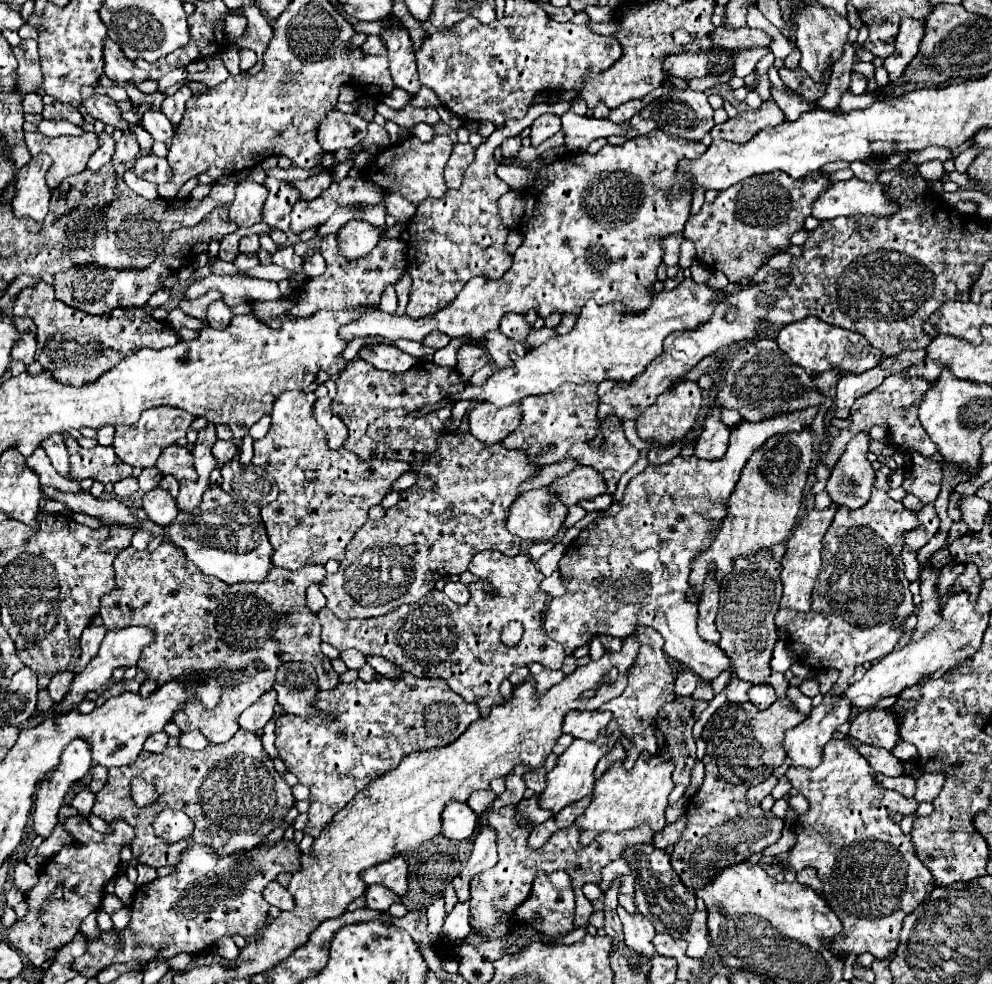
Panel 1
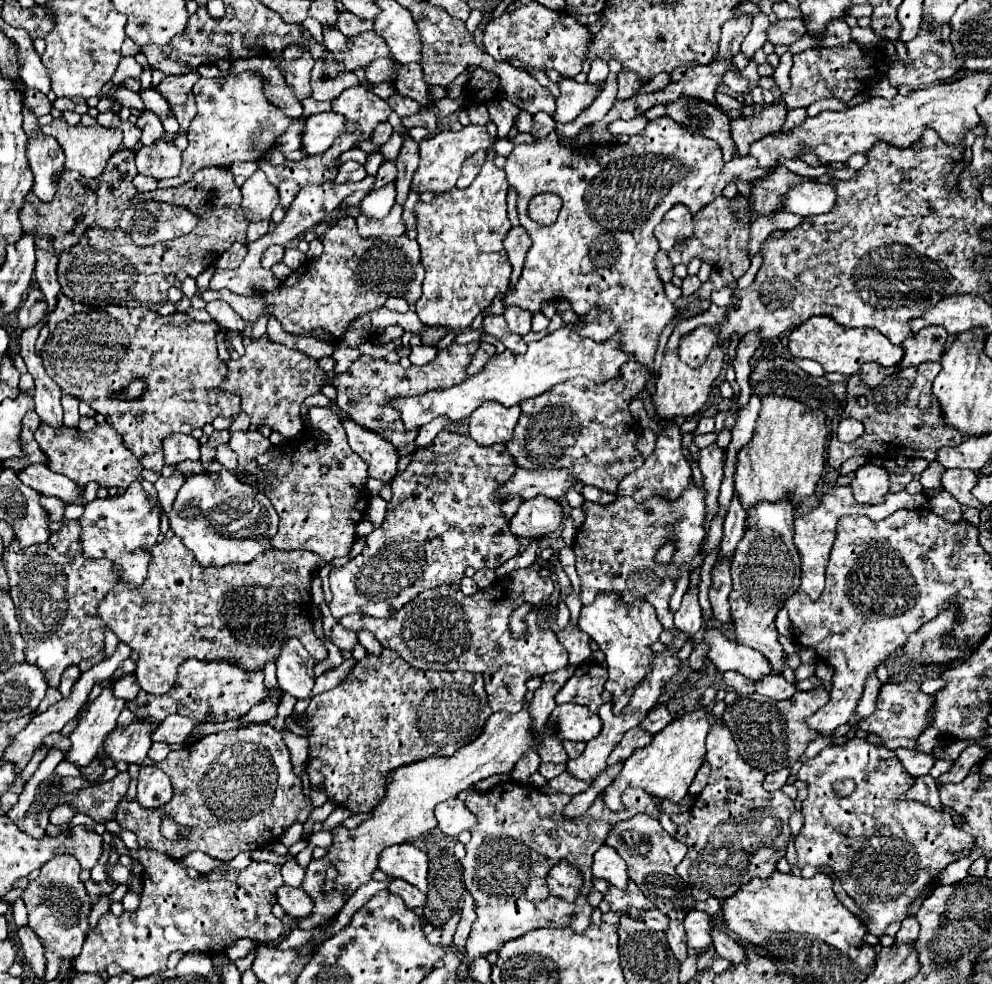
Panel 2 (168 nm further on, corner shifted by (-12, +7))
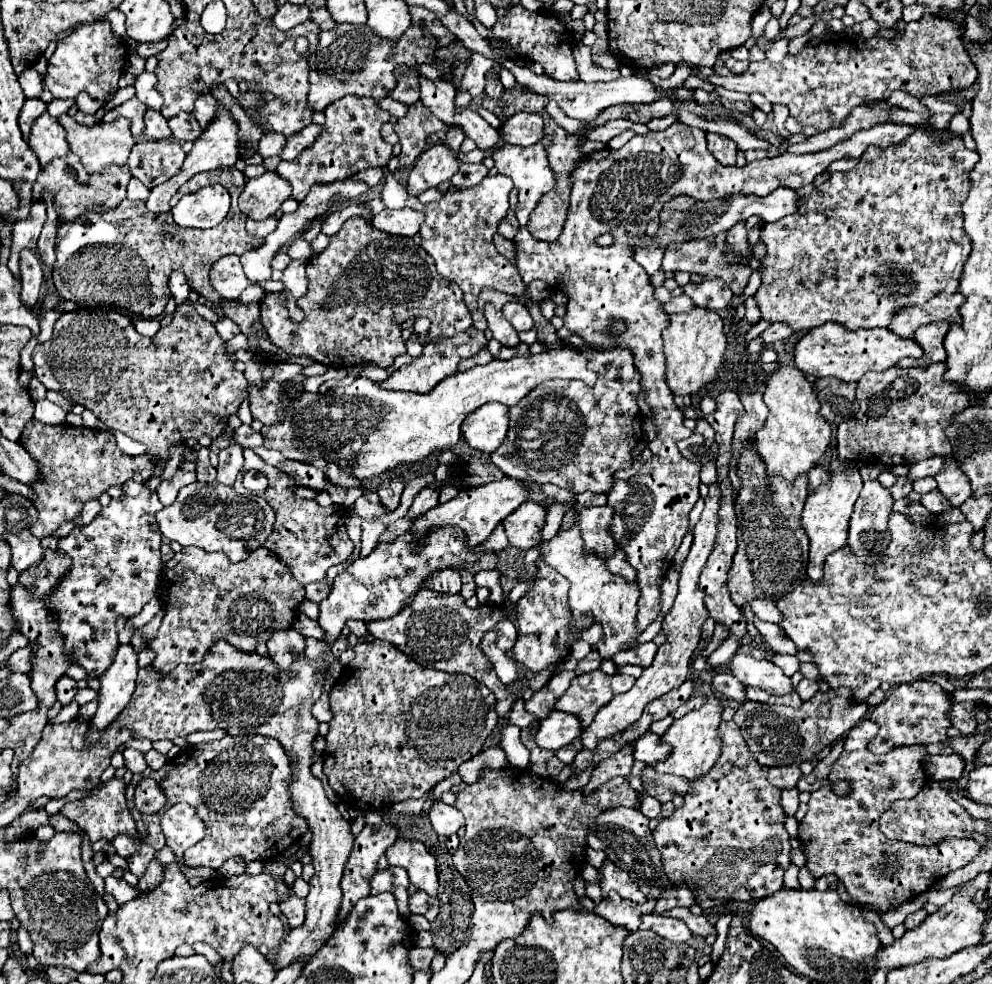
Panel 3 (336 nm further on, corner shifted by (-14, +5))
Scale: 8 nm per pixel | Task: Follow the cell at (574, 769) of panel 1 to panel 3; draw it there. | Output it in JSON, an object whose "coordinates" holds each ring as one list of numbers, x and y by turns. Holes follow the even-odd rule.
{"coordinates":[[710,485,710,493,706,497,706,507,702,511,702,517,700,521,696,523,694,527,694,543,692,543,692,549,686,557,686,561,682,563,680,567,680,579,678,579,678,595,676,595,676,601,672,605,672,609,666,613,664,617,664,633,666,633,666,645,662,645,658,651,656,651,656,657,652,661,650,667,646,667,642,671,642,675,636,679,634,687,628,691,628,693,622,693,622,695,616,695,612,699,612,703,604,705,592,725,584,731,584,735,580,737,584,747,586,749,594,749,598,741,618,733,618,731,624,731,626,727,630,727,632,723,636,723,644,711,644,707,666,695,668,691,680,687,684,681,686,681,686,675,688,675,688,669,690,669,690,659,692,659,692,653,694,649,698,647,700,643,700,635,702,635,702,625,704,621,710,617,706,605,704,605,704,593,700,591,698,587,698,577,700,577,700,571,708,559,708,555,712,553,712,543,716,539,716,511,720,507,720,489,716,485]]}

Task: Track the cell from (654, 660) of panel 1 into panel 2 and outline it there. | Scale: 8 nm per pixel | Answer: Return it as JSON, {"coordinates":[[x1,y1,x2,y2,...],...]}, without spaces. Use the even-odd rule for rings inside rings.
{"coordinates":[[600,593,592,605,582,607,578,625,584,633,588,633,600,647,600,651,606,653,606,663,608,663,608,681,606,681,606,691,612,693,612,711,620,713,624,709,636,689,636,685,646,679,652,673,652,659,654,651,650,645,658,641,662,629,662,623,658,621,654,607,646,601,638,601,636,605,628,607,624,605,616,593]]}

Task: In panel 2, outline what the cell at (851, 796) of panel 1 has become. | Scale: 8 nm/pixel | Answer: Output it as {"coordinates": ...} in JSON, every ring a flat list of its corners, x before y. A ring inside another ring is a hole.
{"coordinates":[[852,737,852,739,848,739,848,741,842,743,842,745,830,743,830,745,828,745,826,749,822,749,814,759,806,759,806,761,802,763,802,767,800,767,800,771,798,771,798,779,808,783,810,795,808,795,808,799,806,799,804,805,802,805,804,825,802,825,802,829,800,829,800,833,798,833,798,839,796,839,796,843,794,843,794,845,796,845,796,853,798,853,796,867,798,867,798,869,802,869,804,865,814,865,814,867,818,867,818,865,828,865,828,867,832,867,832,871,840,877,844,891,846,891,846,893,854,899,854,903,864,911,864,919,862,919,862,921,864,921,868,933,872,933,872,935,876,935,876,937,882,937,884,931,886,931,886,927,888,927,890,923,900,923,902,919,906,919,906,917,910,915,910,913,908,913,908,907,910,907,916,899,920,899,920,897,926,899,926,897,932,895,932,891,938,887,940,873,944,871,944,867,950,865,952,861,956,861,956,859,952,859,952,857,946,857,946,849,958,849,958,853,962,853,962,847,970,849,970,837,966,837,966,833,962,833,960,829,954,827,950,813,946,813,946,811,936,811,936,809,932,809,932,807,928,807,928,805,924,805,924,803,920,803,920,801,900,801,900,799,898,799,898,795,902,795,902,793,906,793,906,791,910,789,910,785,914,783,914,777,910,777,910,775,904,771,904,767,900,765,900,761,894,757,894,751,890,751,890,749,886,749,886,747,882,747,882,745,872,745,872,743,868,743,866,739,858,739,858,737],[846,779,852,779,852,781,856,783,856,789,854,789,854,793,842,797,842,795,836,793,834,783,846,781]]}

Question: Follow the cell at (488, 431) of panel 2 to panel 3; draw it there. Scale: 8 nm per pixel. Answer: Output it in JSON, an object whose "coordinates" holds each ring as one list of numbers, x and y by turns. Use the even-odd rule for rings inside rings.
{"coordinates":[[486,403,484,407,480,407,472,415,468,415,468,419,464,419,464,423,462,423,464,441,472,449,482,451,482,453,496,451,496,447,500,447,500,443,506,439,506,431,508,431,508,407,500,407,498,403]]}

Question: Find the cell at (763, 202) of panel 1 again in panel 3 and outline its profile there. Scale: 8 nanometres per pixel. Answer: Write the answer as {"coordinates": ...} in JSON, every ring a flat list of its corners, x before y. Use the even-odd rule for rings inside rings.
{"coordinates":[[714,235,700,241,686,241,676,243,666,249,666,255,662,259,662,271,686,271,686,273,698,273,704,279,722,279,732,289,734,295,742,295,744,287,748,285,748,279,752,275,752,269,748,265,730,265,726,259,726,247,724,247,724,235]]}

